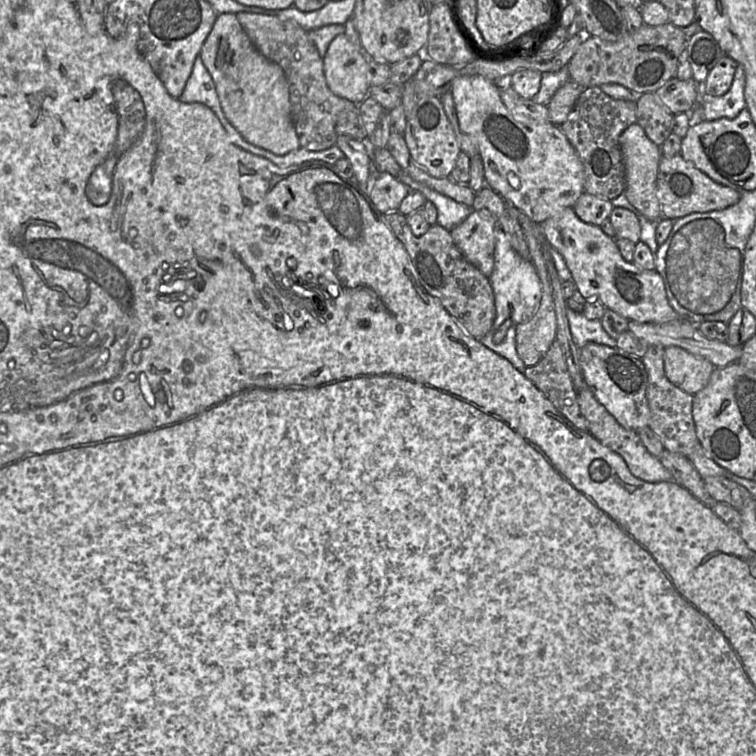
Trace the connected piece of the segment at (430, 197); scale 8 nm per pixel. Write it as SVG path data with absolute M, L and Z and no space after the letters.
M402 169L397 178L409 186L411 190L421 192L427 201L432 202L436 206L437 223L448 231L451 231L456 225L465 220L473 211L472 207L458 203L452 198L413 180Z

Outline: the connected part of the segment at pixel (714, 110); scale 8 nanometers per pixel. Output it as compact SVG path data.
M737 65L730 89L721 96L702 94L697 105L690 112L691 125L701 121L713 121L720 118L734 119L744 108L745 73Z

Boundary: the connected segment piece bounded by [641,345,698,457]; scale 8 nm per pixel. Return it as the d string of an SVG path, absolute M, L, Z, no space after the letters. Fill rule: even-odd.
M649 346L641 360L648 378L646 389L646 399L650 410L648 426L659 437L664 449L687 457L698 440L692 416L693 396L667 379L664 372L664 348L662 346Z

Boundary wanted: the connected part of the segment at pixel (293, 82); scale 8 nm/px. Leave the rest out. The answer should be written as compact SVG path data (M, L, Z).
M249 12L235 14L254 46L284 71L289 84L291 116L300 146L309 151L323 151L336 144L336 123L343 111L358 109L358 104L340 98L329 89L323 70L323 58L304 30L295 21L274 15Z

